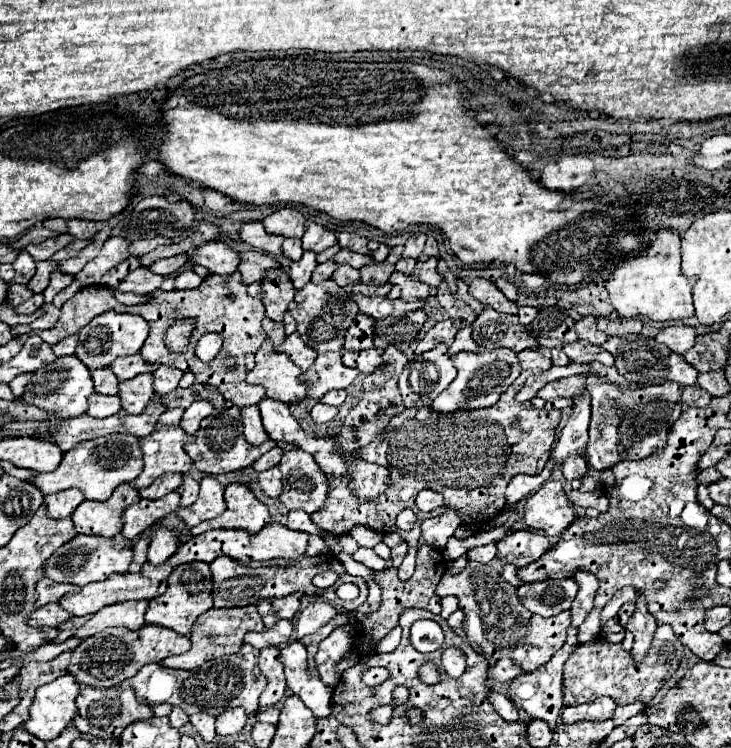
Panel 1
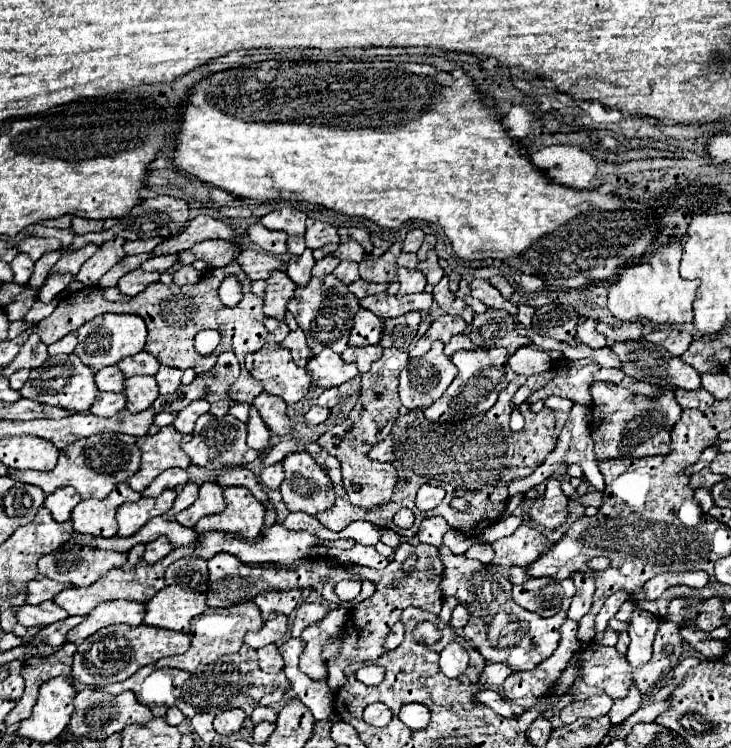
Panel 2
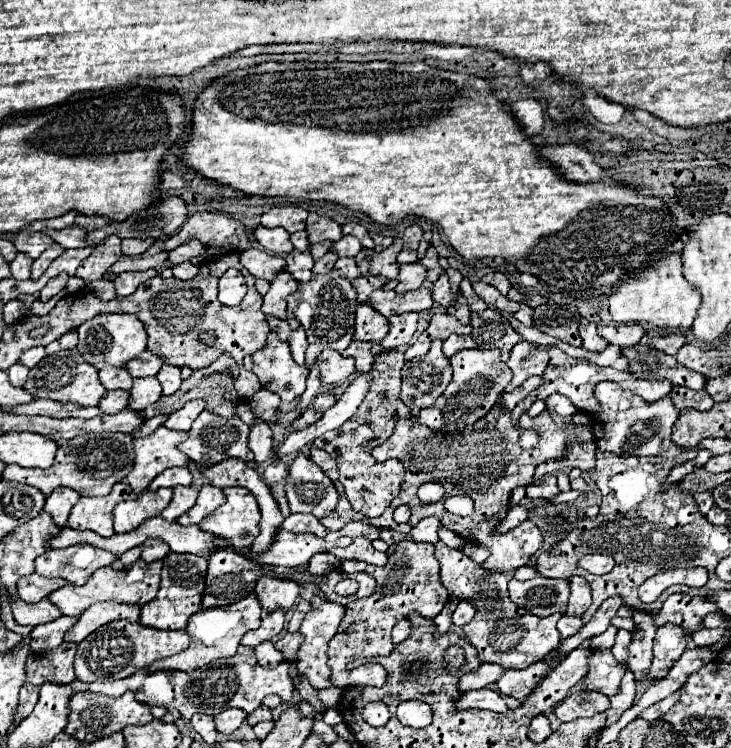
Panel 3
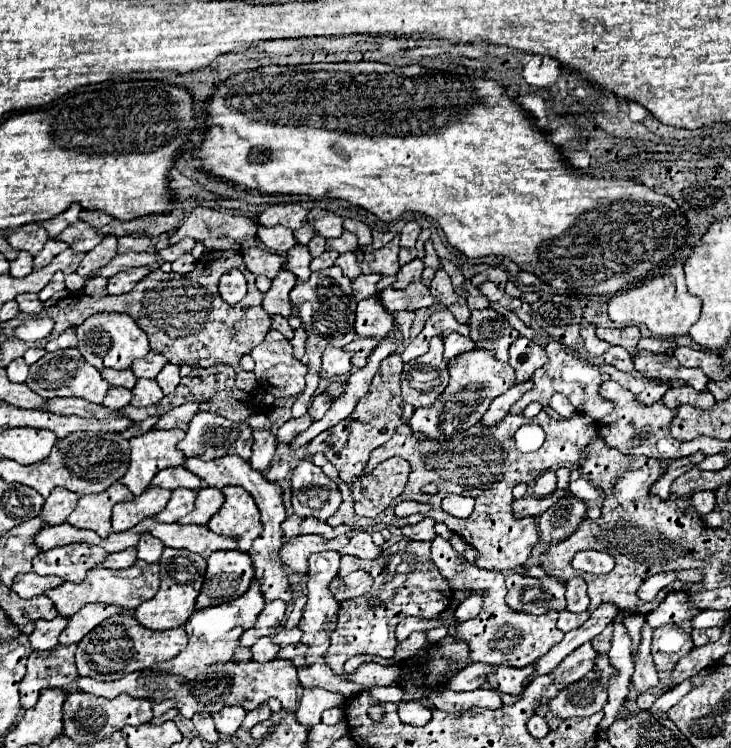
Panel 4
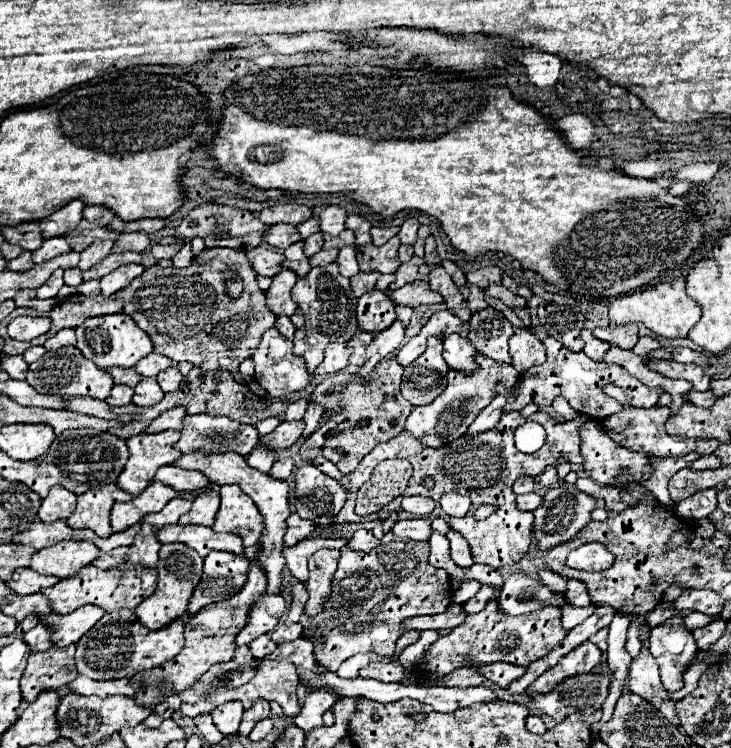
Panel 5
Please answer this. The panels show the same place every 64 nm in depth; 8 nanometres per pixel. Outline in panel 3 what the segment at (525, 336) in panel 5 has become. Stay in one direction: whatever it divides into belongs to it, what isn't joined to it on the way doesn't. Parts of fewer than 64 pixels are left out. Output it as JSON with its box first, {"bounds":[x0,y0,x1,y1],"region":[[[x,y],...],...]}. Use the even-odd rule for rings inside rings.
{"bounds":[508,340,548,380],"region":[[[520,340],[516,348],[512,348],[508,360],[508,368],[514,372],[514,380],[526,380],[530,376],[536,376],[544,372],[546,364],[548,364],[546,348],[534,346],[526,340]]]}

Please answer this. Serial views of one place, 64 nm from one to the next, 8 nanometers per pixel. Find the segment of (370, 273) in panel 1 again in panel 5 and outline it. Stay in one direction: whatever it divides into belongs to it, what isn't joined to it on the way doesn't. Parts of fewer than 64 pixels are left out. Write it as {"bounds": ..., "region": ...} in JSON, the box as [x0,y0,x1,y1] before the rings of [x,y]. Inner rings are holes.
{"bounds":[356,236,400,274],"region":[[[396,236],[390,238],[384,246],[374,246],[374,244],[356,246],[356,258],[358,258],[360,270],[362,272],[376,270],[380,274],[396,272],[396,268],[400,266],[398,246],[400,246],[400,240]]]}

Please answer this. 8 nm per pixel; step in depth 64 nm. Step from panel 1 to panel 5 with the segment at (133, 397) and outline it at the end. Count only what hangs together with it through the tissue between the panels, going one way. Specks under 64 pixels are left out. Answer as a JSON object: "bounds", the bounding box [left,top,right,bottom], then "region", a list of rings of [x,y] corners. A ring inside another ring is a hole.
{"bounds":[134,378,164,406],"region":[[[142,378],[140,384],[134,388],[134,404],[136,406],[154,406],[162,400],[164,392],[160,390],[156,378]]]}

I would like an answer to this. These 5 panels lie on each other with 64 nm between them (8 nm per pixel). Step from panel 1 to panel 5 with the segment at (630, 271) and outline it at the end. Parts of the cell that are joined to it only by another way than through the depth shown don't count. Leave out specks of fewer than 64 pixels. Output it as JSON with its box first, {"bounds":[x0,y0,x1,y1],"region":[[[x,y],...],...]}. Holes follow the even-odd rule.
{"bounds":[610,280,702,338],"region":[[[664,280],[652,288],[642,288],[630,294],[624,294],[620,298],[614,298],[610,304],[610,322],[612,324],[630,324],[630,322],[640,322],[648,330],[652,330],[660,338],[686,338],[688,332],[696,326],[700,320],[702,312],[692,298],[686,294],[684,280]]]}

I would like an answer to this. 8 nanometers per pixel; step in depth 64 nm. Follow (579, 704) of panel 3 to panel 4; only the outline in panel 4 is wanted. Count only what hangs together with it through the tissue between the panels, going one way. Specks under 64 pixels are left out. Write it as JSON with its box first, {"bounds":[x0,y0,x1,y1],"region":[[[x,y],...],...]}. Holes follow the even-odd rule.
{"bounds":[548,678,608,720],"region":[[[582,678],[560,690],[556,698],[548,700],[548,710],[560,720],[572,716],[592,716],[604,708],[606,700],[608,692],[598,680]]]}

